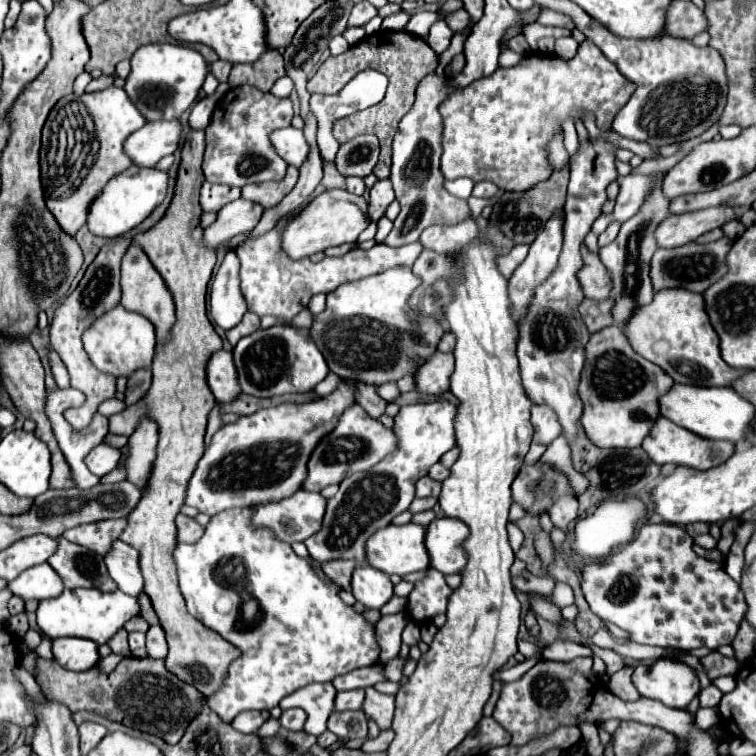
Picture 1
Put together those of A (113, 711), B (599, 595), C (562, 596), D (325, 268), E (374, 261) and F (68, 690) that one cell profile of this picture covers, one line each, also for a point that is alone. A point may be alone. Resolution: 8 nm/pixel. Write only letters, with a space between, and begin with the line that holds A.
A F
B
C
D E

